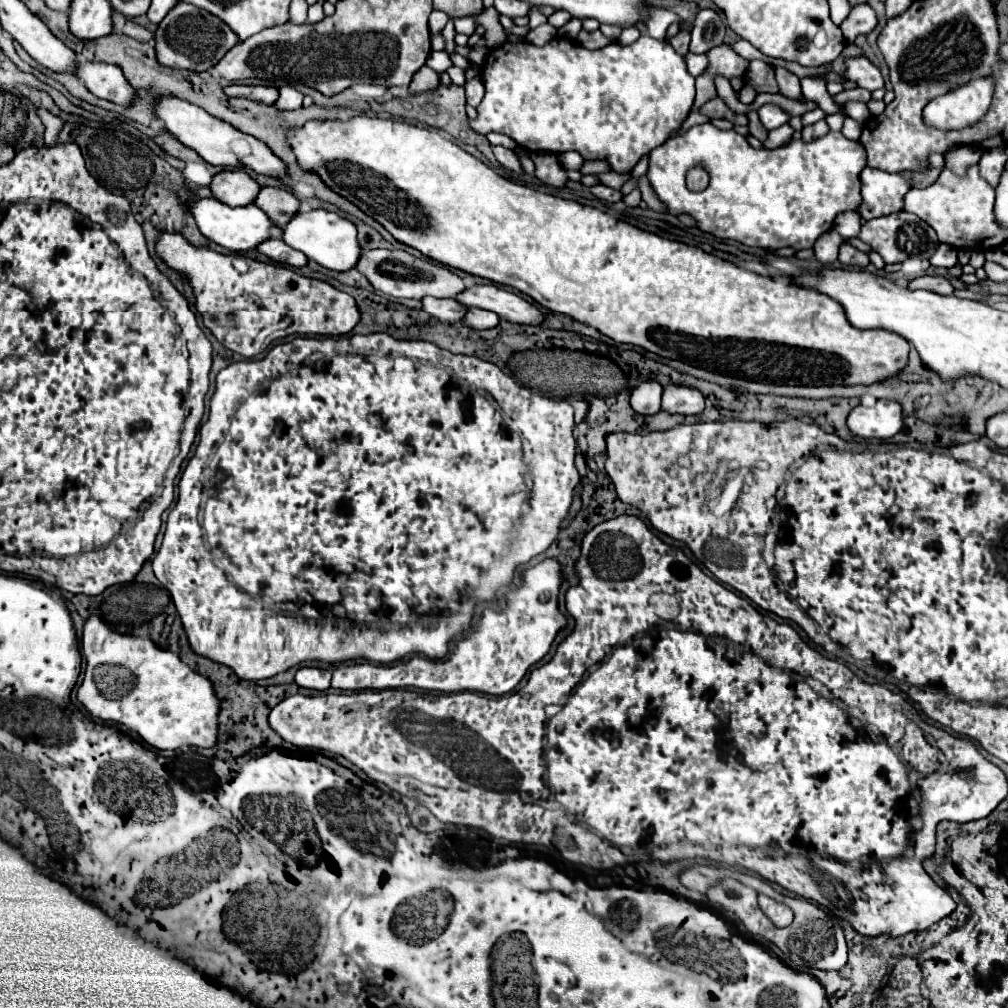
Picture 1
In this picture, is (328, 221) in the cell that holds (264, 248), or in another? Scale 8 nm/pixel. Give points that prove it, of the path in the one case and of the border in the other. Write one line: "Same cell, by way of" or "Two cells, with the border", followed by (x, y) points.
Two cells, with the border (282, 238), (290, 248), (304, 253), (309, 261)

